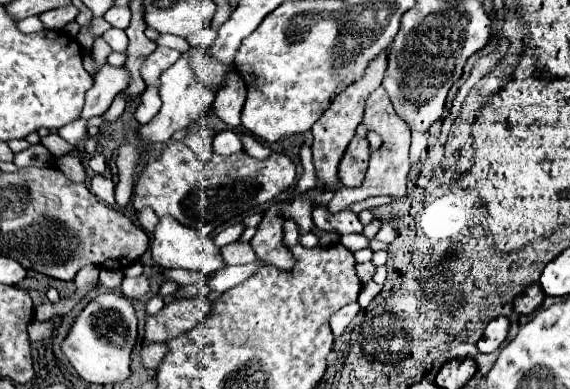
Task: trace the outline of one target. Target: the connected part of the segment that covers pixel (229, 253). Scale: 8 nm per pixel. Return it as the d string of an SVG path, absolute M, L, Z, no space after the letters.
M236 241L222 247L221 255L228 266L246 265L256 260L256 255L249 242Z

